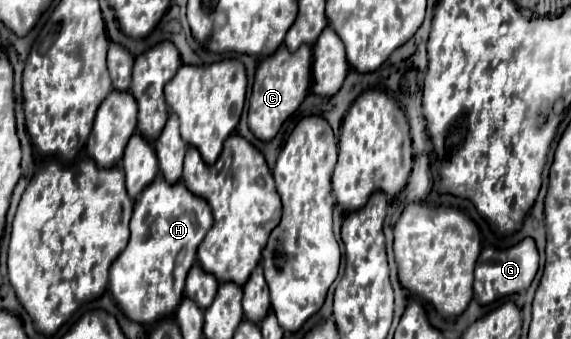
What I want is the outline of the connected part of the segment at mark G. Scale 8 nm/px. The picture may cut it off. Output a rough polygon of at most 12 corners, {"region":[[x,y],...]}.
{"region":[[532,237],[484,247],[474,273],[486,305],[526,289],[538,271]]}

